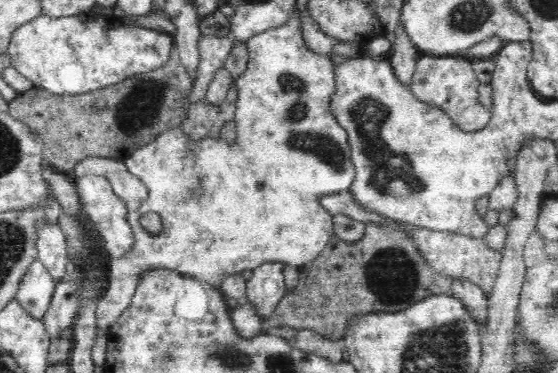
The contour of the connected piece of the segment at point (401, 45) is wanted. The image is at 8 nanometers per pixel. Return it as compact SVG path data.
M400 21L393 33L395 34L395 41L393 41L391 57L388 60L393 66L397 79L403 85L410 87L411 77L415 73L415 63L421 56L421 52L402 28Z

